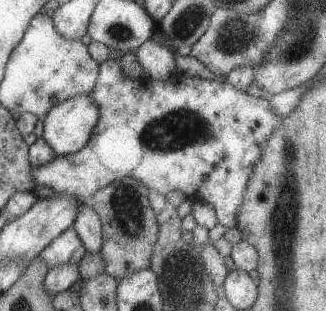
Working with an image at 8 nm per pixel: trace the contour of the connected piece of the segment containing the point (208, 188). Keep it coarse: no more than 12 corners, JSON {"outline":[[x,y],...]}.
{"outline":[[186,77],[89,94],[87,144],[31,169],[90,202],[131,177],[236,225],[280,124],[267,97]]}

